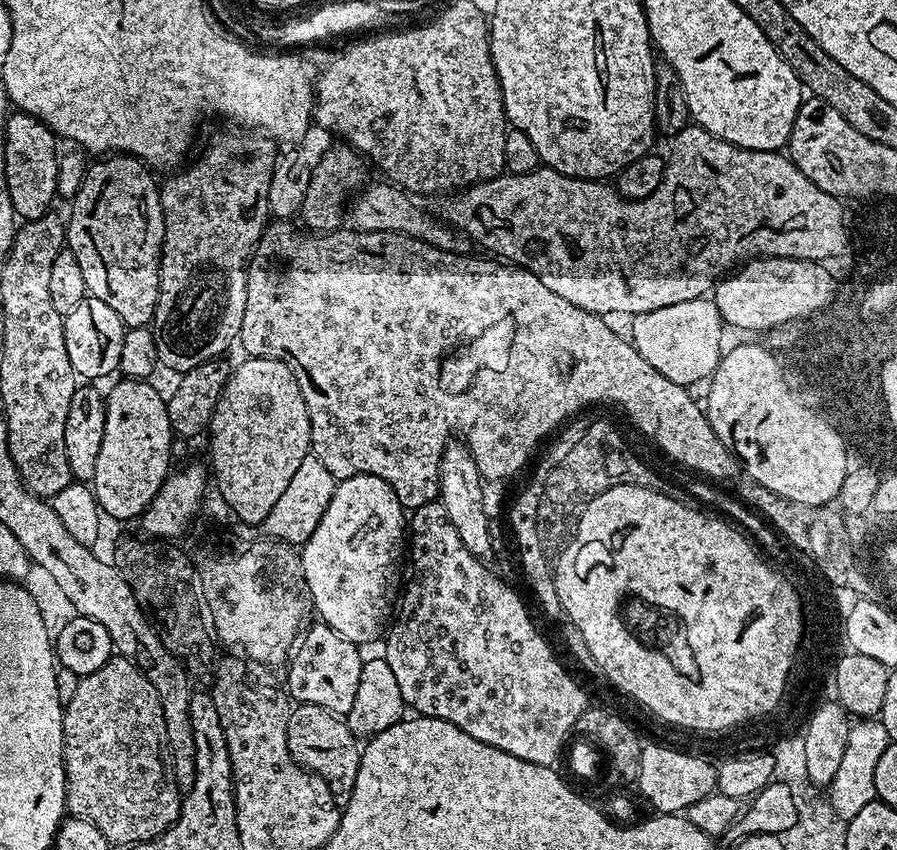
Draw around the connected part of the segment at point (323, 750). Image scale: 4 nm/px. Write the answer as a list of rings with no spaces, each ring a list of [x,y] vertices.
[[[296,704],[288,713],[286,738],[288,749],[294,759],[313,776],[323,778],[326,786],[330,786],[330,794],[336,799],[337,804],[347,804],[354,790],[354,782],[358,778],[362,744],[349,730],[346,720],[322,706]]]

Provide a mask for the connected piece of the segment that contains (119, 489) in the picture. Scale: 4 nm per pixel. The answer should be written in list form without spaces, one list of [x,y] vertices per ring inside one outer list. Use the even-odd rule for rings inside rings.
[[[117,379],[117,384],[106,392],[105,433],[102,437],[102,448],[98,453],[96,473],[90,481],[95,491],[99,511],[105,517],[113,516],[116,520],[132,520],[143,517],[144,511],[158,494],[165,480],[170,475],[168,468],[168,451],[172,448],[174,433],[168,417],[168,406],[165,397],[159,396],[148,380]]]

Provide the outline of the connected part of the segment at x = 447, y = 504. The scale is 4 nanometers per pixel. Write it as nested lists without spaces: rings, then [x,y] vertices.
[[[450,442],[444,447],[444,453],[440,459],[440,495],[438,503],[446,510],[446,518],[450,518],[450,526],[458,530],[458,538],[462,538],[462,546],[470,550],[478,559],[488,562],[493,559],[492,538],[493,526],[486,516],[485,507],[482,504],[483,486],[476,460],[467,444],[463,442]]]

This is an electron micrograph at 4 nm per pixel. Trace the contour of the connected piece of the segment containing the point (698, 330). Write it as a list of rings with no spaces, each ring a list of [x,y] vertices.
[[[715,299],[674,302],[674,306],[662,306],[662,310],[642,313],[631,324],[630,343],[642,358],[646,358],[646,362],[650,362],[650,366],[654,366],[654,370],[658,370],[658,374],[670,382],[693,386],[699,380],[707,381],[720,364],[726,323]]]

